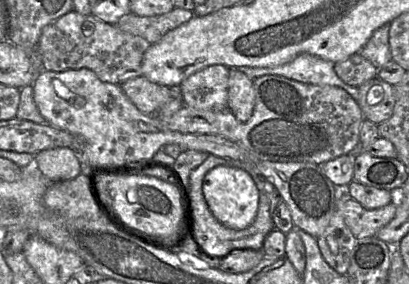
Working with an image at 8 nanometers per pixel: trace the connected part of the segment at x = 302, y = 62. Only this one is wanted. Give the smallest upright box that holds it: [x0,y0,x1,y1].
[239,53,359,101]

